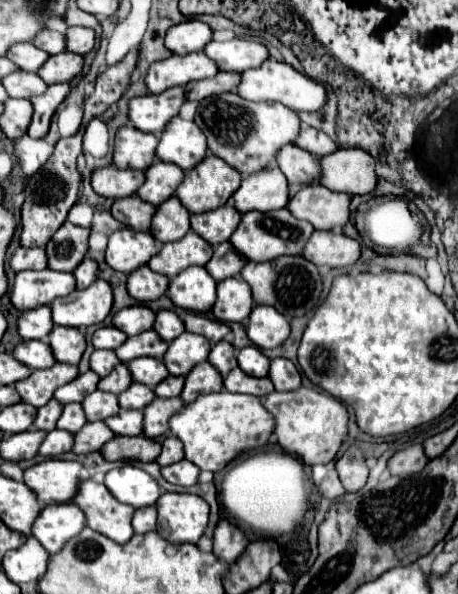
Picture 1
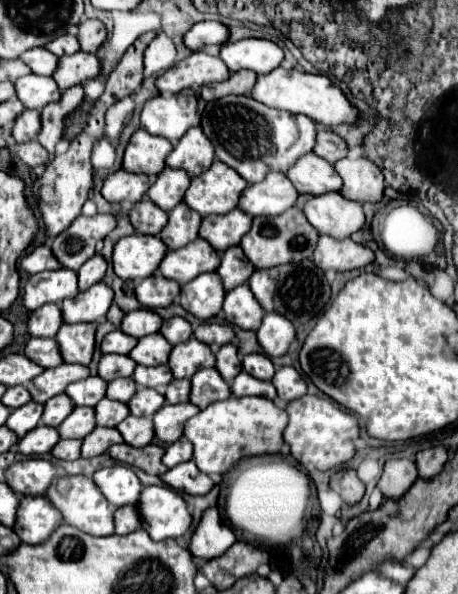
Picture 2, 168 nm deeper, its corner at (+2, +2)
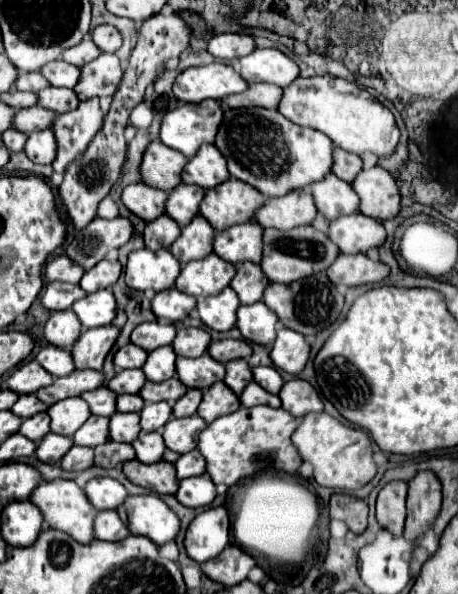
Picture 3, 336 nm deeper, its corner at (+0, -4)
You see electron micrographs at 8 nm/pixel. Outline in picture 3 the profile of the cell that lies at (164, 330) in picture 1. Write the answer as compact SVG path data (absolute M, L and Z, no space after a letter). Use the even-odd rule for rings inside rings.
M187 328L187 330L177 332L175 342L173 342L173 350L177 356L199 358L201 354L207 352L207 344L211 344L209 332L205 332L201 328Z

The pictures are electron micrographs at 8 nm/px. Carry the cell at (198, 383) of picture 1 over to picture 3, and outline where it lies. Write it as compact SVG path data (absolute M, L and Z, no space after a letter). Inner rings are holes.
M217 382L209 390L205 390L197 414L209 424L211 420L217 420L219 416L235 412L239 406L241 402L237 394L231 392L231 388L227 388L225 382Z

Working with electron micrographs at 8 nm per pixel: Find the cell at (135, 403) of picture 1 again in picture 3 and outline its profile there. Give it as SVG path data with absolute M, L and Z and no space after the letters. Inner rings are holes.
M167 402L145 404L145 408L141 412L141 428L143 428L143 432L161 430L171 418L173 418L173 412Z

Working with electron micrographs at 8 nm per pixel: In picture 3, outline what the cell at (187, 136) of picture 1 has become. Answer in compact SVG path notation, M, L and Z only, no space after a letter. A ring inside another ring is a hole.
M205 144L199 148L199 152L189 158L185 170L183 170L183 182L185 184L197 184L201 188L215 188L223 184L223 180L229 178L227 162L223 156L219 156L219 150L211 144Z

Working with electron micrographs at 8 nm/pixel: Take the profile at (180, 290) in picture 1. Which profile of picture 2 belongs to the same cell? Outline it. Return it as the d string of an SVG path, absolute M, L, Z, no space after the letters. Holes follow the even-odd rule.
M205 272L181 286L179 304L199 320L207 320L221 310L223 296L225 288L221 286L221 278L215 272Z

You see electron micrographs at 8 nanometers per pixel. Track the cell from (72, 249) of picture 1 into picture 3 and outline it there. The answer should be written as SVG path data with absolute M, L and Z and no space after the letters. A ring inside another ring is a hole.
M95 218L83 230L77 232L73 242L67 246L67 256L85 270L89 270L97 262L101 262L109 250L117 250L127 244L131 234L133 224L129 218Z

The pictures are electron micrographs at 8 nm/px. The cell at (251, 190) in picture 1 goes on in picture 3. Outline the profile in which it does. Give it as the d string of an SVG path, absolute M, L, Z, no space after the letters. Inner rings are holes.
M293 190L281 198L267 198L255 212L255 220L263 228L297 228L315 220L317 208L309 190Z

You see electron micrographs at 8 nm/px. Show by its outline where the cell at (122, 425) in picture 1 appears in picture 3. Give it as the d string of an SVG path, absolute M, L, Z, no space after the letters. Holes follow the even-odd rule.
M141 432L141 436L133 442L133 448L137 452L137 460L143 464L151 464L155 460L163 458L165 442L159 432Z

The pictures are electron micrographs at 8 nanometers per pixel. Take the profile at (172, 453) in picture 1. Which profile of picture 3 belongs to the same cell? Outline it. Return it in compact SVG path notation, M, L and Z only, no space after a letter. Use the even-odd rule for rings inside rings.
M195 448L195 450L187 452L187 454L181 454L179 460L175 462L175 468L177 468L177 478L183 480L183 478L191 478L191 476L205 474L207 462L203 460L201 452Z

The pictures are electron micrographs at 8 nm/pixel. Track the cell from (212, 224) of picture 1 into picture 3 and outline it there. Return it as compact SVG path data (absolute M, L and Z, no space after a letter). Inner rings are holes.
M247 222L223 230L221 234L215 236L215 254L231 264L241 264L241 262L259 264L259 260L263 258L263 228L257 222Z

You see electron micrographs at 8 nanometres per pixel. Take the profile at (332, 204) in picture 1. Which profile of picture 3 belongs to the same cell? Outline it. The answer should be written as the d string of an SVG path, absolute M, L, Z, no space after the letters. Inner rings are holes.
M353 212L331 222L329 238L343 254L365 254L371 248L379 248L385 242L387 232L379 220Z

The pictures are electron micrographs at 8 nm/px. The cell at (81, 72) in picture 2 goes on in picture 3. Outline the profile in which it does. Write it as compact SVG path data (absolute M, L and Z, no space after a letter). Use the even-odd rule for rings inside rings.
M101 54L97 60L85 64L81 68L81 78L75 86L79 100L87 100L93 96L113 96L123 70L119 66L119 58L115 54Z

